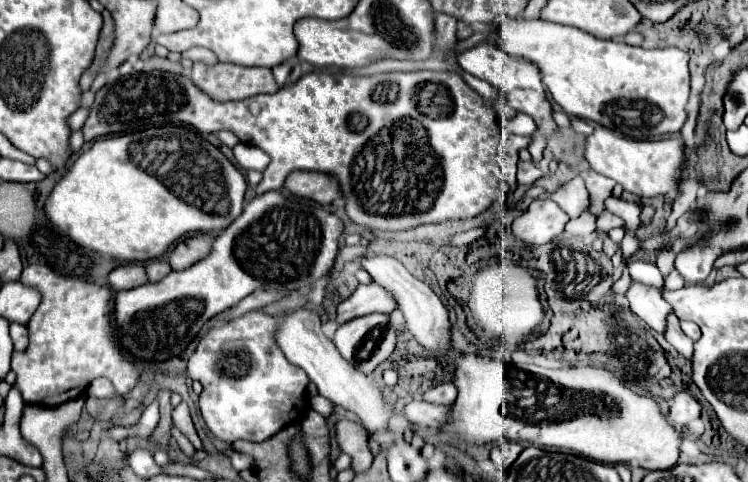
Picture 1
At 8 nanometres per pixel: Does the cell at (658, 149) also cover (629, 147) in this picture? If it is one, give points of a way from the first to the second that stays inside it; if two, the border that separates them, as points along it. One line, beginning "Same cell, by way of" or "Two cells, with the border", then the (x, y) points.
Same cell, by way of (644, 154)

